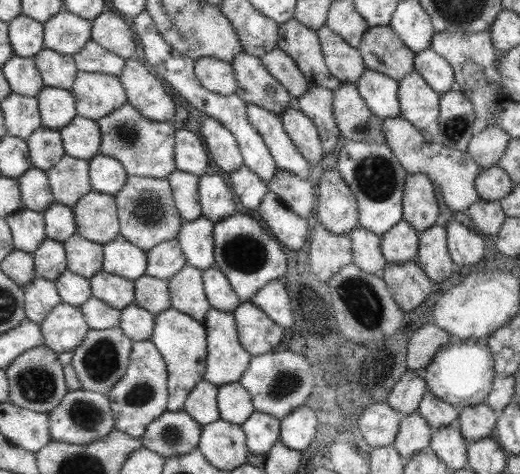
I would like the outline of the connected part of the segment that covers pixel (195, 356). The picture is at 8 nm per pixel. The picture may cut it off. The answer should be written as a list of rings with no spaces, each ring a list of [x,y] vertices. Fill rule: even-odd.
[[[171,307],[156,316],[154,334],[150,339],[160,350],[168,365],[168,411],[182,411],[189,394],[204,380],[208,359],[208,328],[187,313]]]

